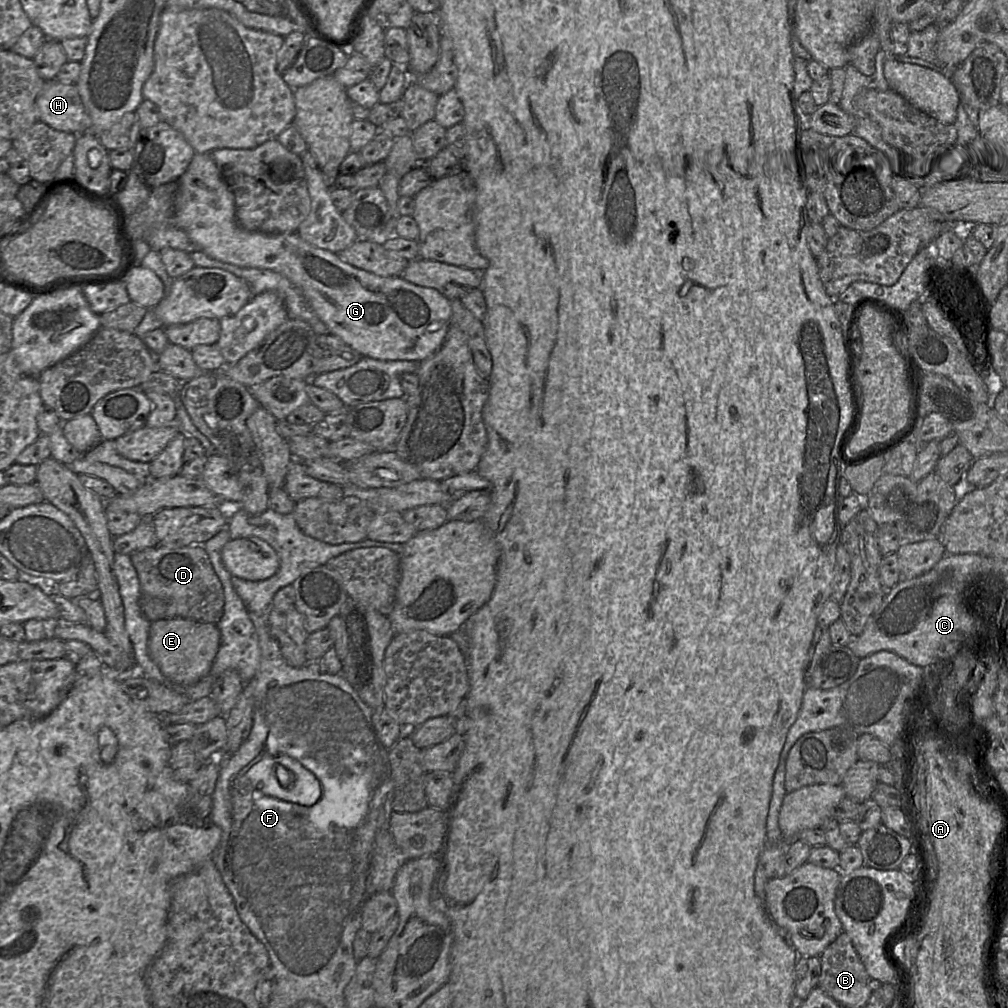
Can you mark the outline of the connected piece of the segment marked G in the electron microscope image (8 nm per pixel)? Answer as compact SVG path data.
M195 153L186 171L178 178L178 190L174 201L174 212L169 219L169 224L175 228L184 231L187 236L200 247L200 251L208 256L220 260L225 263L233 264L242 268L258 268L271 270L286 277L302 294L309 307L317 315L317 317L326 325L331 335L335 335L342 339L346 344L360 353L362 356L371 357L379 360L409 360L423 361L439 350L447 335L451 324L451 301L442 293L433 288L422 287L414 283L408 282L399 277L381 277L365 270L356 268L344 262L338 255L325 249L317 248L304 240L297 233L276 233L269 234L258 231L249 231L240 226L236 219L234 195L228 185L223 180L216 163L213 161L209 153Z

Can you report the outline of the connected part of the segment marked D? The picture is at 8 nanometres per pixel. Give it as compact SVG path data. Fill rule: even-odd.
M159 544L135 551L130 558L138 573L141 595L164 600L169 606L166 616L210 624L221 620L224 590L204 545L177 547Z

